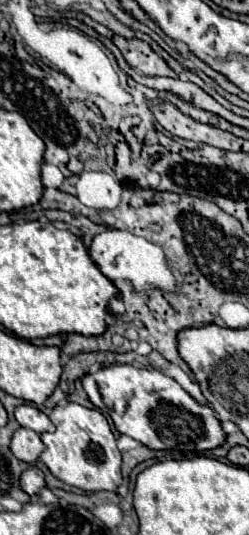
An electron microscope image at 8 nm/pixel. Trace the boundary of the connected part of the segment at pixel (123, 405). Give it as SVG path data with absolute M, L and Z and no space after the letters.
M109 365L97 373L87 373L83 377L83 389L89 401L113 419L119 433L129 435L149 449L209 451L221 447L227 439L217 413L193 399L175 379L159 369Z

